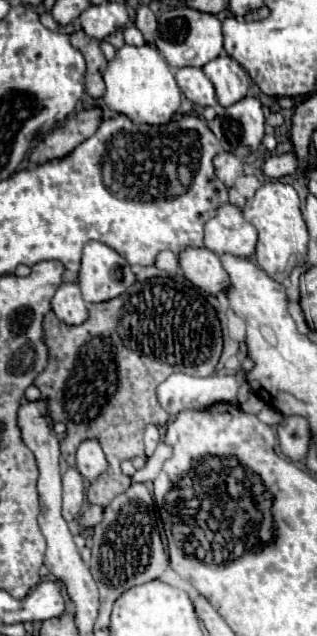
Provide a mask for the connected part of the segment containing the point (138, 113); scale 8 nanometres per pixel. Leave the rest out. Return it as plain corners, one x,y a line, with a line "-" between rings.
123,45
117,49
115,57
109,61
105,71
105,85
107,91
103,95
103,101
109,109
127,115
133,121
145,121
149,125
163,125
173,117
173,113
179,107
181,91
175,83
175,77
171,73
171,67
161,57
161,53
151,45

